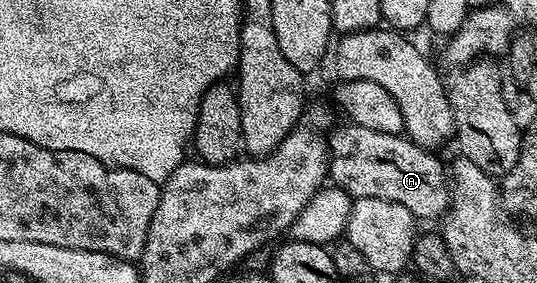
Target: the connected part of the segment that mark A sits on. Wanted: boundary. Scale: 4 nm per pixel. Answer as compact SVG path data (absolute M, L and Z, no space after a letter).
M346 125L329 135L329 179L336 187L355 199L377 197L405 205L416 220L438 220L449 206L449 175L438 154L418 147L403 135L377 133Z

